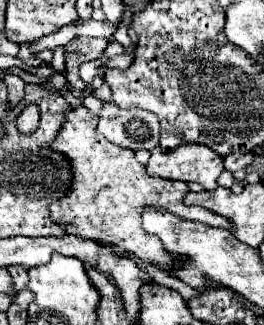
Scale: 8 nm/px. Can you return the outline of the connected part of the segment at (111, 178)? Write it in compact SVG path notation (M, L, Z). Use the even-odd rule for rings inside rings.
M83 105L75 107L73 113L67 117L67 123L61 127L61 133L57 135L57 139L51 143L51 147L63 155L67 155L67 159L71 161L73 167L73 183L71 183L71 191L67 195L63 195L61 199L55 199L55 207L49 207L51 211L51 219L59 225L66 228L66 234L71 234L83 239L95 239L101 243L109 243L109 245L117 245L129 253L133 253L135 257L151 263L153 267L157 267L159 271L165 271L169 275L175 275L175 271L179 271L181 265L185 265L187 261L183 257L173 257L169 251L163 251L161 241L155 235L149 235L143 231L141 227L141 213L151 207L151 209L161 209L161 211L169 211L181 219L193 219L193 221L201 221L205 225L211 227L223 227L227 231L235 231L235 227L231 227L229 219L223 219L221 215L215 215L213 211L207 211L205 207L189 207L183 203L185 197L185 183L183 181L169 181L169 179L159 179L159 177L149 177L145 171L145 165L141 165L135 159L135 153L127 147L119 147L109 143L99 131L97 131L97 115L93 115L89 109L85 109Z

